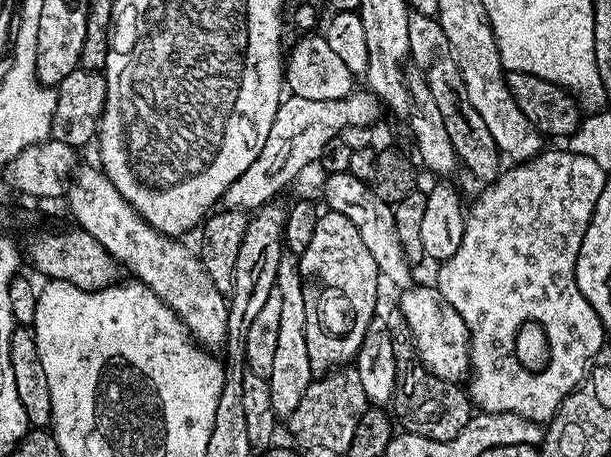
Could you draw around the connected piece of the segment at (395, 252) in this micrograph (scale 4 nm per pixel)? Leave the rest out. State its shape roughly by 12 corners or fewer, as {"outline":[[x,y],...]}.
{"outline":[[348,171],[328,175],[327,210],[353,223],[381,276],[398,287],[413,268],[393,204]]}

